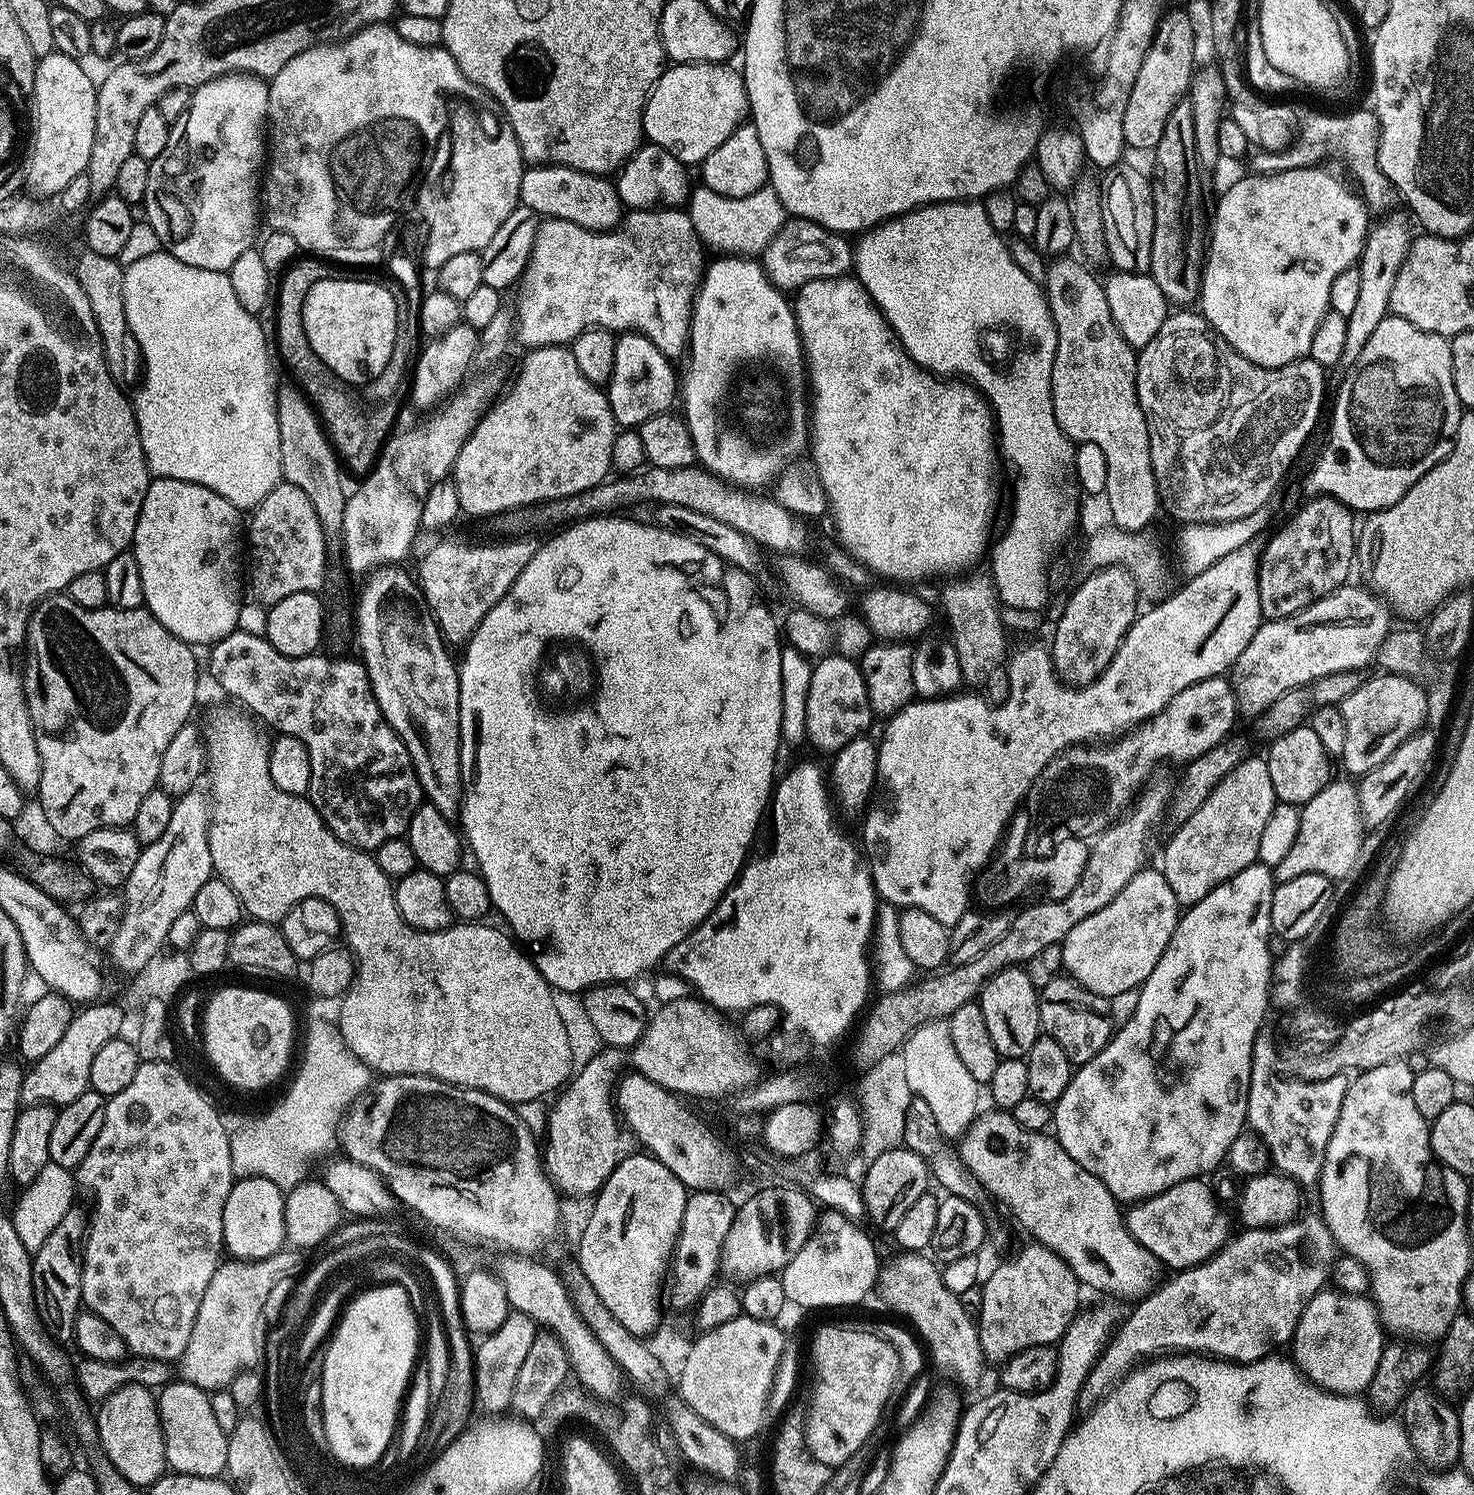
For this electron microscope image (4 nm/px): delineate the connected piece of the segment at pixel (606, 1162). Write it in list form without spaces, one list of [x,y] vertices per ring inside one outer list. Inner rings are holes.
[[[601,1047],[597,1056],[577,1071],[555,1097],[556,1105],[551,1105],[546,1133],[548,1152],[546,1148],[544,1160],[548,1174],[562,1192],[595,1197],[622,1159],[614,1085],[618,1080],[616,1067],[623,1060],[626,1060],[625,1049]]]

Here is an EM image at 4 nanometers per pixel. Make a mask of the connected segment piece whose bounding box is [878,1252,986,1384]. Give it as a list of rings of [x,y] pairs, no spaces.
[[[919,1252],[899,1255],[883,1265],[878,1277],[878,1292],[880,1290],[885,1306],[908,1317],[907,1323],[926,1343],[931,1363],[933,1360],[938,1367],[952,1372],[960,1384],[978,1383],[986,1361],[980,1348],[977,1321],[968,1317],[971,1316],[969,1309],[964,1307],[960,1297],[946,1290],[946,1282],[935,1259]]]

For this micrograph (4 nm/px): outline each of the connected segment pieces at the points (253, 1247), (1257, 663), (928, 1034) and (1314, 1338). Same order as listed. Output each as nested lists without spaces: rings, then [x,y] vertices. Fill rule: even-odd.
[[[246,1176],[232,1185],[224,1207],[224,1246],[237,1260],[261,1260],[285,1247],[285,1193],[270,1178]]]
[[[1352,587],[1338,588],[1321,600],[1314,601],[1309,608],[1303,608],[1292,616],[1264,620],[1261,623],[1250,646],[1242,650],[1242,654],[1230,669],[1232,693],[1236,696],[1236,706],[1241,717],[1259,718],[1276,699],[1281,698],[1291,688],[1311,684],[1313,680],[1338,671],[1362,670],[1367,667],[1366,664],[1373,663],[1378,646],[1390,631],[1389,613],[1385,605],[1365,587]]]
[[[935,1020],[923,1024],[908,1035],[902,1045],[902,1051],[906,1060],[906,1077],[913,1097],[922,1099],[930,1106],[941,1137],[959,1137],[978,1115],[982,1086],[958,1059],[954,1042],[950,1038],[948,1021]]]
[[[1321,1290],[1315,1298],[1302,1310],[1302,1318],[1298,1318],[1298,1326],[1290,1341],[1290,1359],[1296,1365],[1304,1379],[1335,1396],[1355,1396],[1367,1393],[1372,1385],[1378,1366],[1385,1359],[1384,1339],[1376,1309],[1367,1295],[1346,1296],[1338,1290]]]

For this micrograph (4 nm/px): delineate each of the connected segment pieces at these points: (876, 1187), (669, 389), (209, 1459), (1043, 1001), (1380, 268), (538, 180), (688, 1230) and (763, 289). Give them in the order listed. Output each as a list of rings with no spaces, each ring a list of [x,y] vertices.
[[[901,1146],[886,1150],[885,1153],[879,1154],[878,1158],[867,1161],[866,1167],[868,1169],[864,1172],[864,1180],[859,1181],[860,1193],[864,1199],[864,1216],[878,1231],[888,1232],[888,1234],[895,1233],[898,1222],[902,1222],[906,1210],[910,1210],[910,1206],[914,1206],[914,1202],[918,1202],[918,1198],[922,1198],[922,1194],[929,1191],[929,1163],[914,1150]]]
[[[626,332],[617,335],[616,349],[614,350],[614,374],[607,382],[606,391],[610,402],[610,410],[621,429],[639,429],[640,425],[650,418],[669,411],[673,407],[672,403],[675,400],[677,403],[678,372],[676,376],[676,372],[672,368],[675,368],[673,361],[664,356],[662,350],[658,350],[658,346],[654,346],[654,342],[650,342],[650,338],[640,335],[638,332]]]
[[[177,1379],[159,1389],[158,1403],[168,1468],[181,1476],[219,1477],[228,1467],[228,1433],[214,1419],[211,1395],[205,1389]]]
[[[1061,974],[1039,989],[1040,1026],[1066,1050],[1066,1058],[1074,1066],[1090,1062],[1108,1045],[1114,1035],[1114,1021],[1110,1015],[1109,997],[1086,990],[1081,984]]]
[[[1396,224],[1390,225],[1389,228],[1373,227],[1369,231],[1368,238],[1364,241],[1364,254],[1358,261],[1362,278],[1358,302],[1347,317],[1346,342],[1342,345],[1342,356],[1336,362],[1337,369],[1347,370],[1354,366],[1354,362],[1358,362],[1358,354],[1362,354],[1366,342],[1370,342],[1370,334],[1374,334],[1374,330],[1378,330],[1378,322],[1382,322],[1384,317],[1389,315],[1388,298],[1409,243],[1410,235],[1408,236],[1407,230]]]
[[[561,164],[525,167],[520,187],[520,204],[535,212],[537,217],[574,222],[574,226],[582,226],[591,232],[613,231],[626,212],[626,205],[621,202],[616,185],[608,176],[595,176],[582,170],[564,168]]]
[[[692,1192],[689,1195],[674,1253],[674,1276],[676,1272],[677,1282],[688,1291],[673,1294],[672,1300],[678,1307],[695,1305],[698,1300],[697,1294],[717,1279],[722,1242],[725,1241],[730,1224],[734,1222],[736,1211],[737,1205],[732,1204],[731,1198],[724,1192]]]
[[[725,255],[724,260],[716,260],[707,265],[702,277],[702,283],[697,291],[692,305],[692,331],[690,333],[690,353],[688,359],[688,373],[682,376],[682,415],[688,422],[688,429],[692,434],[692,441],[696,447],[697,461],[709,472],[720,476],[730,484],[741,488],[751,489],[752,484],[760,484],[768,475],[771,477],[778,469],[789,463],[791,456],[807,449],[810,444],[810,420],[806,415],[806,365],[804,363],[804,349],[800,347],[800,332],[796,329],[796,314],[783,291],[775,288],[768,281],[764,269],[755,259],[742,256]]]

